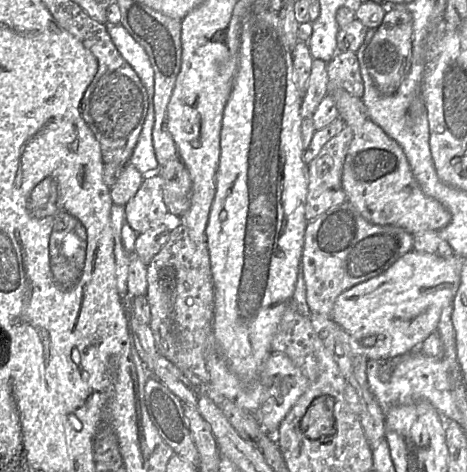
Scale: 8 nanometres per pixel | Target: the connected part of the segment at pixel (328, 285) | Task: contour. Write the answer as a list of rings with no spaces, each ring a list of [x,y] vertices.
[[[347,200],[309,221],[305,231],[301,270],[306,285],[306,300],[311,313],[331,316],[339,295],[386,271],[398,259],[414,250],[413,245],[414,237],[409,232],[392,225],[376,225],[368,222]]]

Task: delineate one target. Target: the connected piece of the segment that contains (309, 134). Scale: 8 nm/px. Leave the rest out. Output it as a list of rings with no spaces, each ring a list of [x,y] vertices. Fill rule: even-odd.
[[[314,59],[300,111],[304,150],[309,147],[316,131],[314,127],[315,112],[327,94],[329,94],[328,63],[320,59]]]

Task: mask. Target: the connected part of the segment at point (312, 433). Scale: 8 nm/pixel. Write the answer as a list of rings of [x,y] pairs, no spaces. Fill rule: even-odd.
[[[329,395],[318,396],[312,401],[301,422],[301,429],[307,437],[318,439],[330,432],[335,424],[334,404]]]

